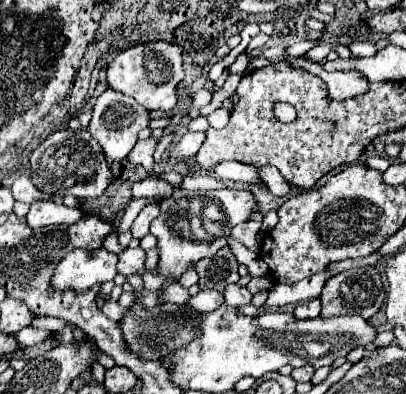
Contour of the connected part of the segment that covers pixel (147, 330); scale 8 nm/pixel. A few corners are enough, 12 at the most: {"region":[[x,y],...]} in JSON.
{"region":[[189,304],[133,306],[121,318],[125,344],[159,360],[199,338]]}

